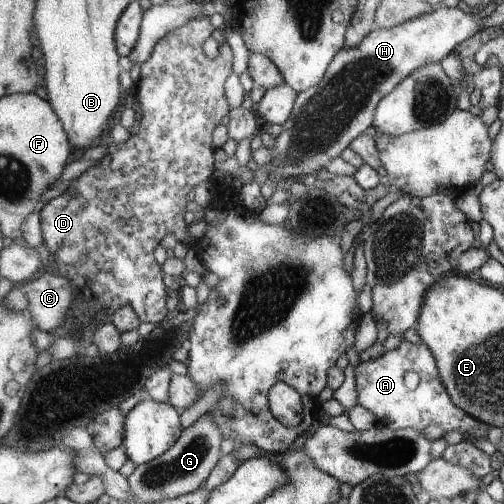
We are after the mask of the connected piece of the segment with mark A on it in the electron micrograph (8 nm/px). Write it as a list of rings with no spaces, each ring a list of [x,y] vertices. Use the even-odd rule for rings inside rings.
[[[403,339],[397,348],[386,351],[377,359],[359,362],[355,366],[355,381],[358,405],[370,410],[379,425],[392,430],[412,428],[416,432],[422,432],[430,425],[437,425],[444,432],[458,430],[463,436],[462,441],[474,446],[481,440],[488,440],[490,427],[466,414],[450,398],[442,384],[437,359],[426,343],[413,344]],[[410,372],[418,374],[418,382],[414,388],[410,388],[406,382],[406,374]]]

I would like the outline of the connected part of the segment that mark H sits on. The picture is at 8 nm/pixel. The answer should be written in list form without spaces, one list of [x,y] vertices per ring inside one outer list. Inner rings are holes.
[[[441,4],[436,12],[422,14],[394,28],[376,28],[355,48],[342,49],[329,64],[320,84],[297,93],[282,132],[275,138],[274,146],[268,148],[271,160],[265,164],[268,170],[265,183],[276,189],[288,178],[326,171],[329,162],[372,127],[377,104],[398,83],[424,64],[440,62],[458,44],[482,30],[482,19],[474,13]]]

